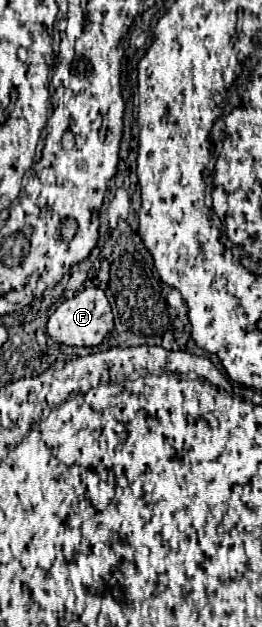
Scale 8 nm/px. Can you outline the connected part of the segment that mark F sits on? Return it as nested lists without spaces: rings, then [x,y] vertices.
[[[99,287],[83,289],[81,293],[63,301],[47,321],[47,333],[53,341],[63,343],[63,345],[77,345],[77,347],[95,347],[95,345],[99,345],[111,329],[113,329],[111,305],[105,297],[103,289],[99,289]]]

